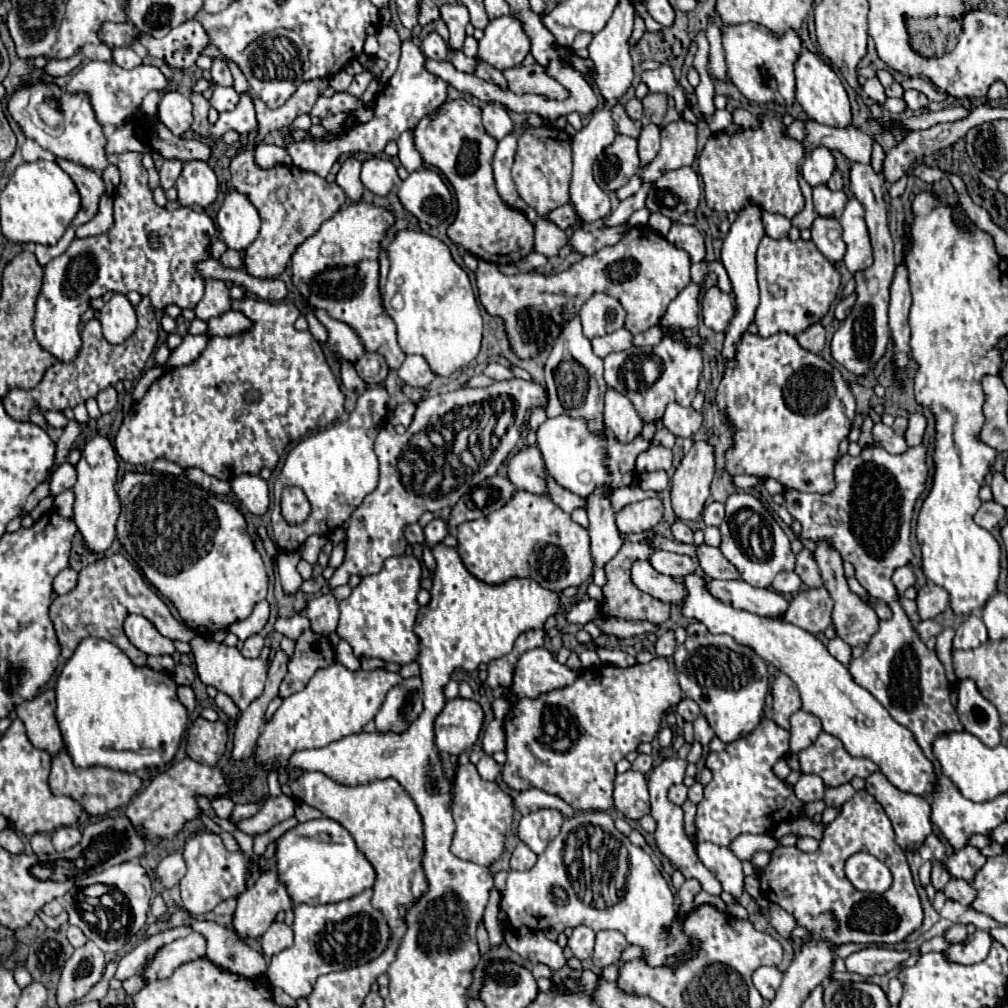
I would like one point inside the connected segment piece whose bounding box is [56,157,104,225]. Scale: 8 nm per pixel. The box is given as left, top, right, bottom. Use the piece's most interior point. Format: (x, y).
(89, 183)

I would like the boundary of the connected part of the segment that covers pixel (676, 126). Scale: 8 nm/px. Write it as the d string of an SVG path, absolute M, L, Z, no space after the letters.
M678 119L662 127L660 133L662 149L658 151L652 165L648 165L648 169L642 169L640 179L656 181L666 171L692 165L692 161L696 159L696 135L698 135L698 127L686 119Z

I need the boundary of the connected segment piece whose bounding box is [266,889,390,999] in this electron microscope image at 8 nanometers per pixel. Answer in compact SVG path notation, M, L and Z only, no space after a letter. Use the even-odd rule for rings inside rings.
M372 889L356 897L328 905L298 905L294 907L294 945L276 953L270 959L266 977L272 987L280 987L292 999L308 999L316 979L326 973L344 971L364 965L380 957L390 945L390 927L380 909L372 905ZM310 947L310 949L308 949Z

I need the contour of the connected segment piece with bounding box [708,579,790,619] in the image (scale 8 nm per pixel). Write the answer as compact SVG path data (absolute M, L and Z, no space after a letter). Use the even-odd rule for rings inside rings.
M710 579L708 589L712 595L724 603L732 603L738 609L748 609L750 613L764 615L764 617L784 617L790 601L774 589L760 589L752 587L742 579L736 581L718 581Z

